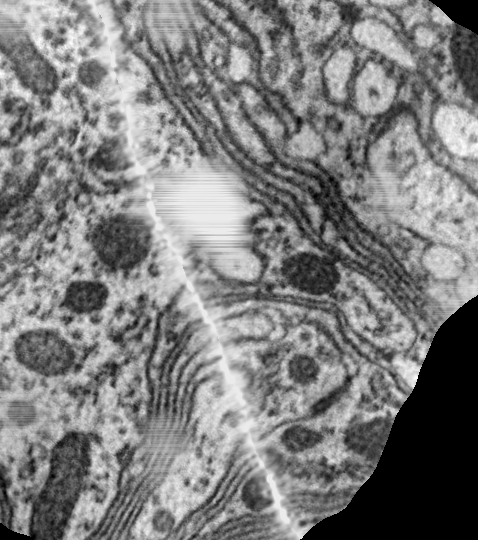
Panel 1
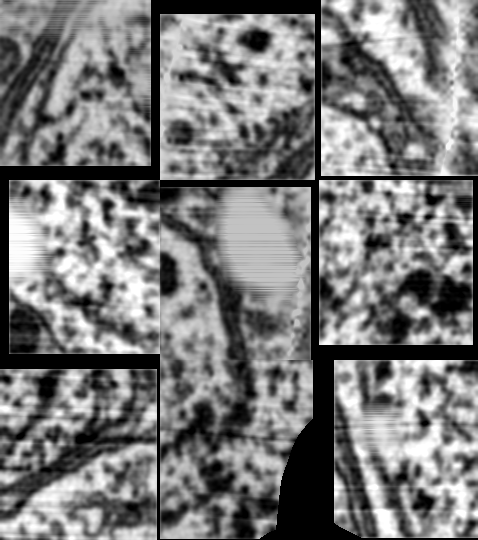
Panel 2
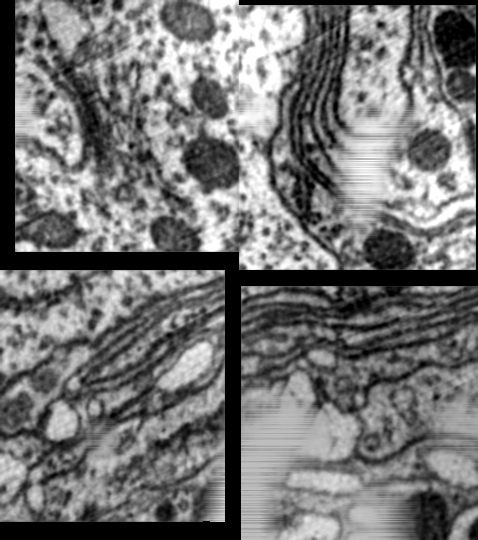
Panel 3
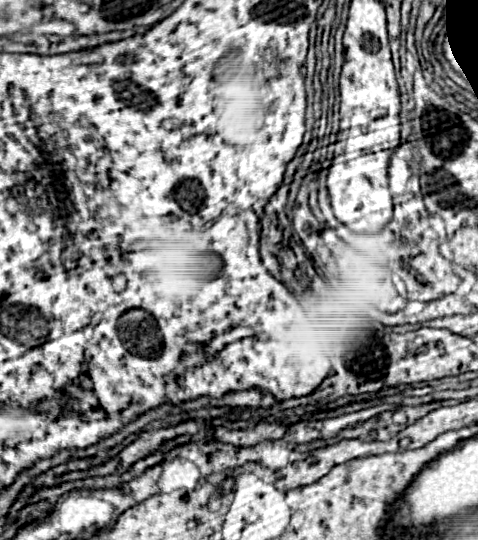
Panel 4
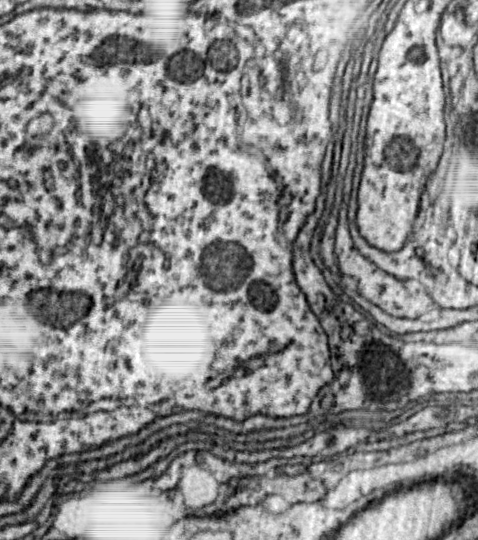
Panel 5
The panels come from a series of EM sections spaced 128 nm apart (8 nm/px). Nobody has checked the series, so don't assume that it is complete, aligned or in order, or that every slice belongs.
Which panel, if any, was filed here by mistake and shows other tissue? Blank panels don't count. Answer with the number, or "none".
2

